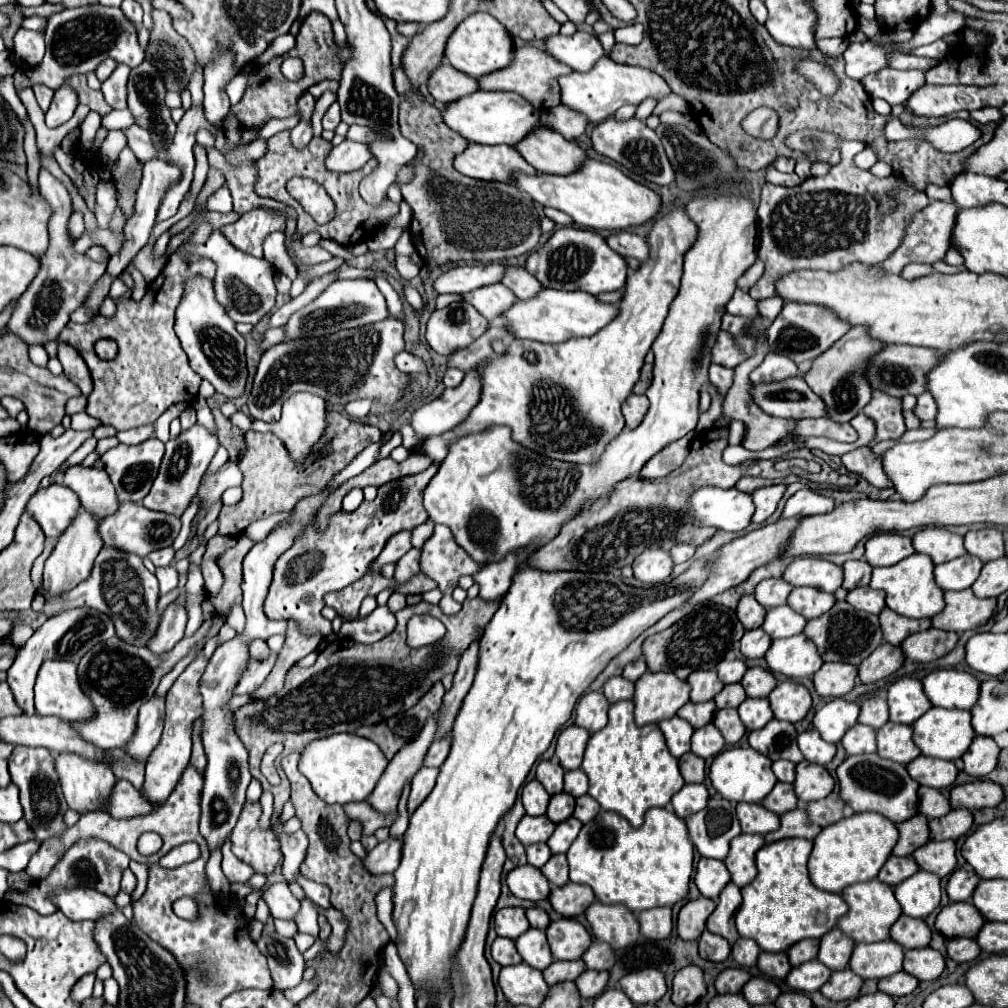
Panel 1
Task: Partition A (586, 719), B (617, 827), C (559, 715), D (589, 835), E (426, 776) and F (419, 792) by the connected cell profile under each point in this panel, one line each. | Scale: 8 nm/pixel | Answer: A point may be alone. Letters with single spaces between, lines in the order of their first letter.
A
B D
C
E F

